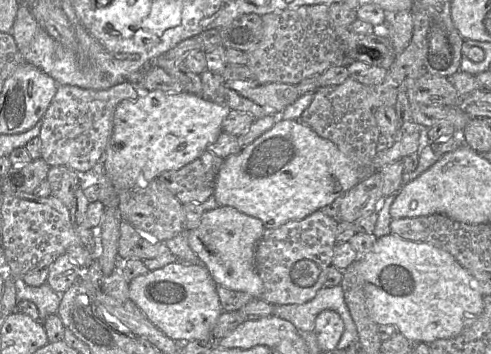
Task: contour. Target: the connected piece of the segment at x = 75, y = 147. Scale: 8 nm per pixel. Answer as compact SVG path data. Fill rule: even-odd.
M128 81L108 89L84 89L72 85L58 85L50 105L42 117L38 137L41 157L48 166L63 166L78 172L92 169L100 160L112 136L114 113L120 102L136 99L142 94L137 84Z

